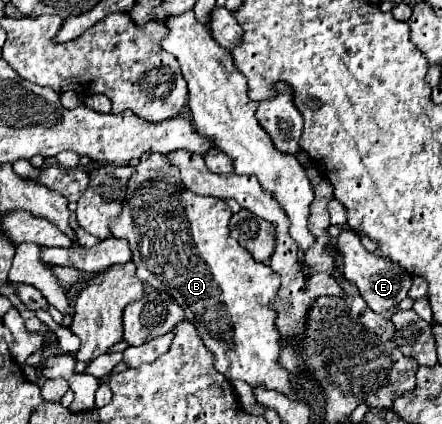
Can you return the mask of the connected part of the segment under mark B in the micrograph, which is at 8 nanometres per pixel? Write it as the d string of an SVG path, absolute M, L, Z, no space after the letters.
M149 152L141 156L141 162L129 178L123 210L109 224L109 230L113 238L129 242L137 276L151 288L167 292L173 300L177 300L185 312L185 320L197 328L203 344L215 356L217 372L231 382L243 380L249 386L267 384L267 388L279 390L293 400L303 400L303 394L299 394L291 384L287 370L277 364L281 344L277 328L273 328L273 310L269 308L269 300L277 294L279 276L267 264L249 258L249 252L245 252L237 240L229 236L231 216L233 212L227 208L225 200L193 194L181 184L179 170L165 156Z

